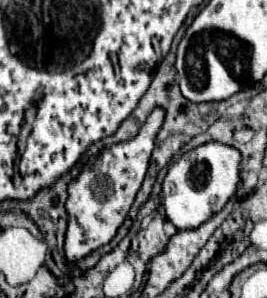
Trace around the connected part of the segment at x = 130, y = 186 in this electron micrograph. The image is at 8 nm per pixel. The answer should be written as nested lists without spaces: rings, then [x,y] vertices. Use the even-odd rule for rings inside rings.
[[[156,106],[148,114],[146,122],[140,126],[140,130],[134,138],[102,148],[96,156],[92,156],[82,166],[80,174],[68,184],[68,200],[64,206],[68,212],[68,222],[77,224],[68,225],[65,233],[64,254],[68,256],[68,260],[72,260],[72,262],[80,260],[80,258],[88,256],[92,250],[108,244],[126,220],[128,210],[130,210],[130,206],[136,198],[136,192],[142,186],[144,174],[148,170],[150,154],[154,148],[156,134],[162,128],[164,114],[166,114],[164,108]]]

